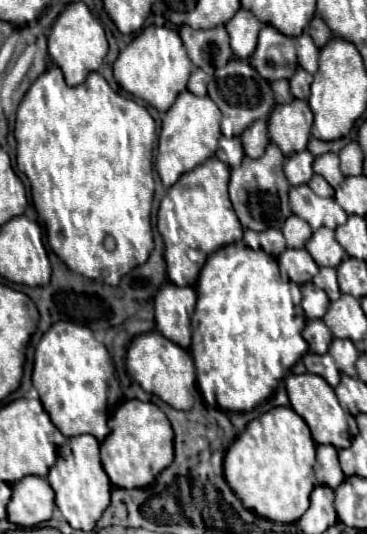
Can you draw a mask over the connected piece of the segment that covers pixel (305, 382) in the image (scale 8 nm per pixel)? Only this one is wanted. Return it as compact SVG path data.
M291 373L285 379L285 387L289 401L291 401L291 409L297 415L301 415L303 421L309 425L315 443L329 443L329 445L335 445L337 449L345 449L345 447L351 445L347 415L341 409L333 387L329 387L327 381L323 381L323 377L313 375L313 373L303 373L303 375Z

